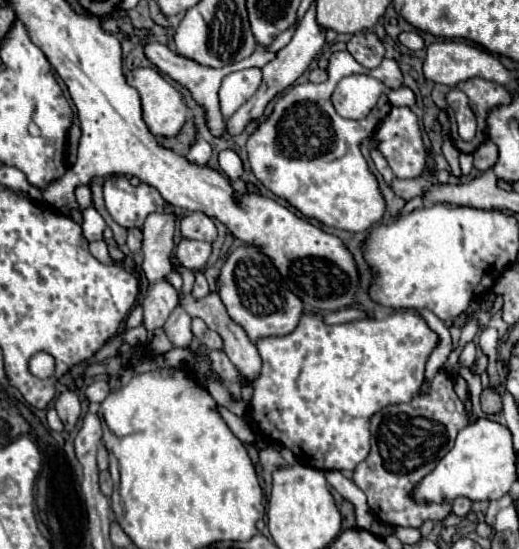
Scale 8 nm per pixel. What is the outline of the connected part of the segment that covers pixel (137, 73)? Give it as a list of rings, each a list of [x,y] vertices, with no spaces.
[[[139,67],[139,69],[133,69],[129,75],[127,75],[127,81],[129,85],[133,85],[139,95],[141,95],[141,103],[143,103],[143,119],[145,123],[149,125],[151,133],[157,135],[157,137],[177,137],[179,131],[183,129],[185,121],[187,121],[187,115],[189,115],[189,107],[183,99],[183,95],[157,71],[157,69],[151,69],[151,67]]]

